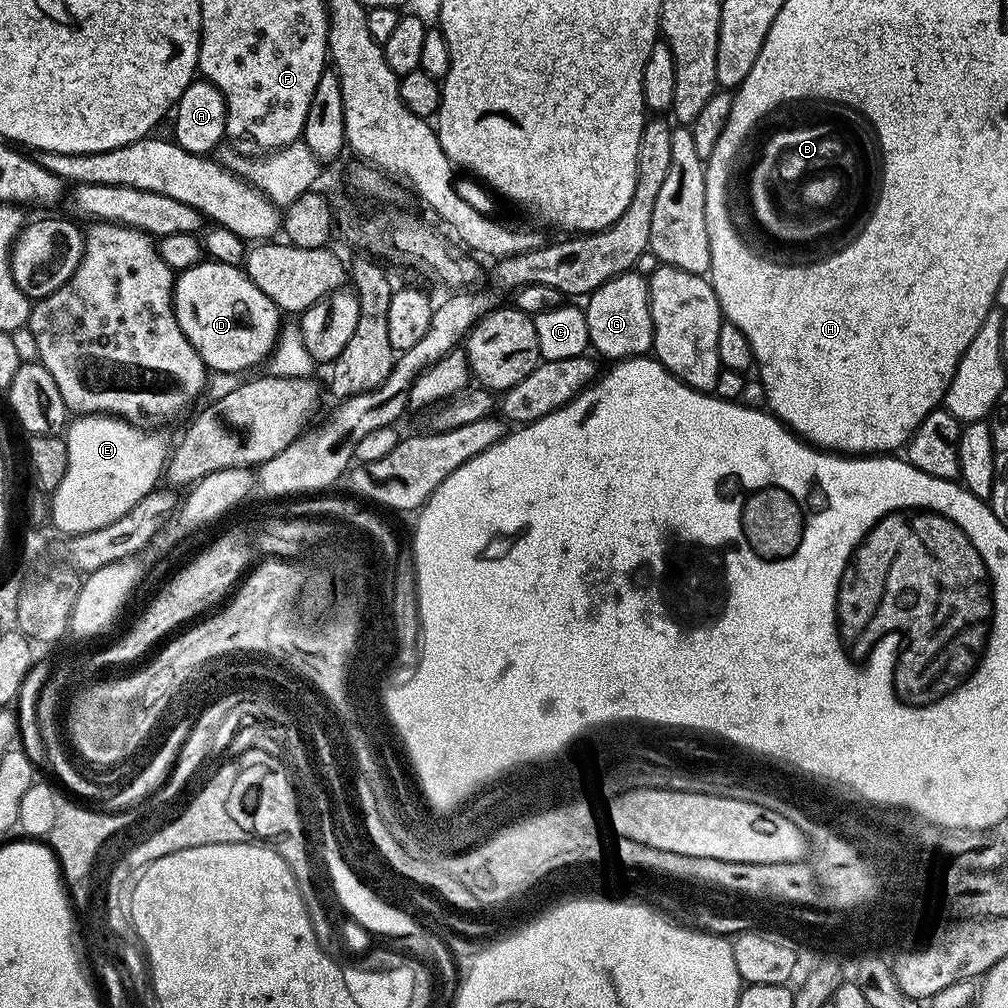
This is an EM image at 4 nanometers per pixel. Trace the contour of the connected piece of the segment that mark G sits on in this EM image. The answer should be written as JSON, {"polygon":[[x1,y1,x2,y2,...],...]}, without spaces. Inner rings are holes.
{"polygon":[[633,270,602,282,583,305,588,327,588,343,593,353,609,356,609,361,628,360,652,352,652,311,648,301,648,281]]}

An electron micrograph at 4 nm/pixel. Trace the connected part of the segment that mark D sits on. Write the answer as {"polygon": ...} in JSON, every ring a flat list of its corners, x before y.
{"polygon":[[205,258,200,263,183,269,175,277,172,289,172,308,176,312,176,321,182,326,182,334,198,350,205,368,212,372,232,372,244,374,247,368,255,364,263,365,272,355,282,327,282,313,254,282,244,273,243,267,224,265,218,260]]}

